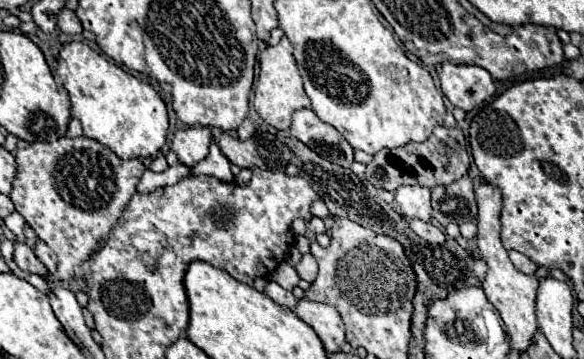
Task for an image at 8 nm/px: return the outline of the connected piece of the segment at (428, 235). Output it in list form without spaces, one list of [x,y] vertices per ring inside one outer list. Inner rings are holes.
[[[403,216],[403,220],[405,220],[405,222],[411,226],[411,230],[417,232],[423,240],[427,240],[427,242],[435,242],[435,244],[443,244],[443,242],[445,242],[445,234],[443,234],[437,226],[433,226],[431,222],[413,220],[413,218],[405,218],[405,216]]]

